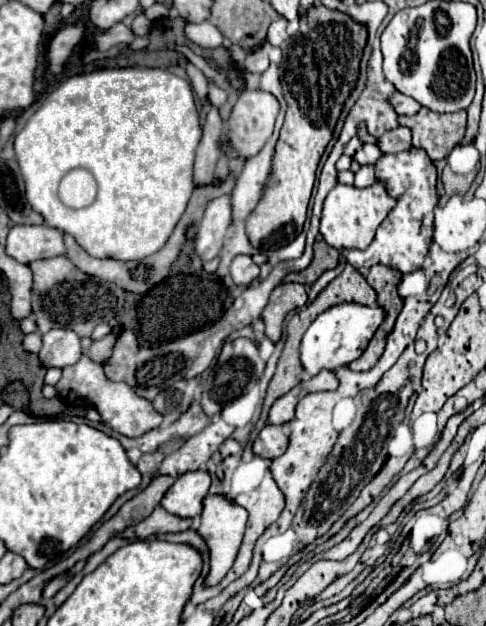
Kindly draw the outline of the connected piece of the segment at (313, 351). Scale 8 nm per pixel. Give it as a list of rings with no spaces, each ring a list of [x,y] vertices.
[[[341,303],[323,311],[307,329],[301,341],[301,363],[309,375],[317,375],[321,369],[335,371],[337,367],[349,365],[369,345],[377,327],[385,319],[385,309],[379,305],[361,305],[361,303]]]

